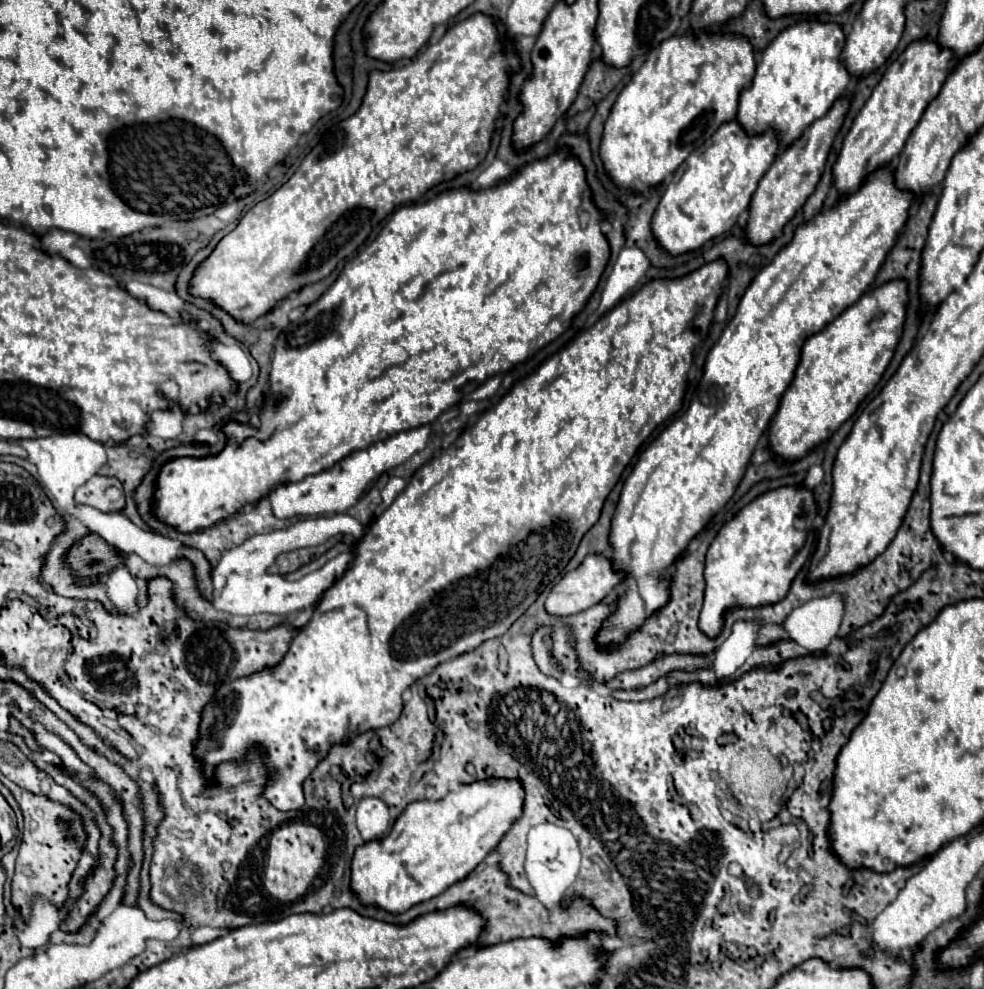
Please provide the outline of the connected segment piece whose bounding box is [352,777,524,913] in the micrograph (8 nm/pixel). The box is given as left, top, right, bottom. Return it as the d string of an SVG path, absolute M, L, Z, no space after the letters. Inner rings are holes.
M488 777L474 783L462 783L458 789L436 801L414 801L396 819L386 839L368 841L356 849L352 859L352 891L360 897L364 905L376 905L390 913L402 913L416 903L428 901L440 895L440 891L444 891L452 883L472 873L486 859L486 855L496 849L510 827L520 819L522 809L522 781L506 777Z

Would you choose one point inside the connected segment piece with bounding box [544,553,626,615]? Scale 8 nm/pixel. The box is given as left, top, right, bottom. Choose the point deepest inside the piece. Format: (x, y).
(595, 579)

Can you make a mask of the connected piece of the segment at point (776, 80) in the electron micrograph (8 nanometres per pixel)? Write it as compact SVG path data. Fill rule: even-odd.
M798 21L780 31L770 45L760 53L752 85L740 93L738 121L748 133L774 129L780 135L780 145L788 147L802 131L820 119L832 103L846 91L850 73L842 63L846 33L838 23Z

